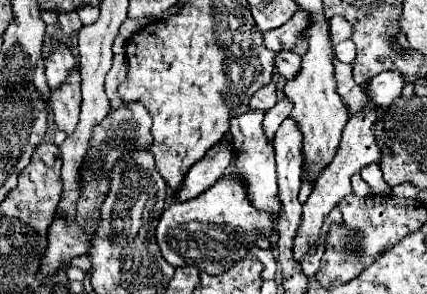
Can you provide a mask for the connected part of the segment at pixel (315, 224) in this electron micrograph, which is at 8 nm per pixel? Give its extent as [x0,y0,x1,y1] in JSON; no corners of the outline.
[294,107,382,261]

